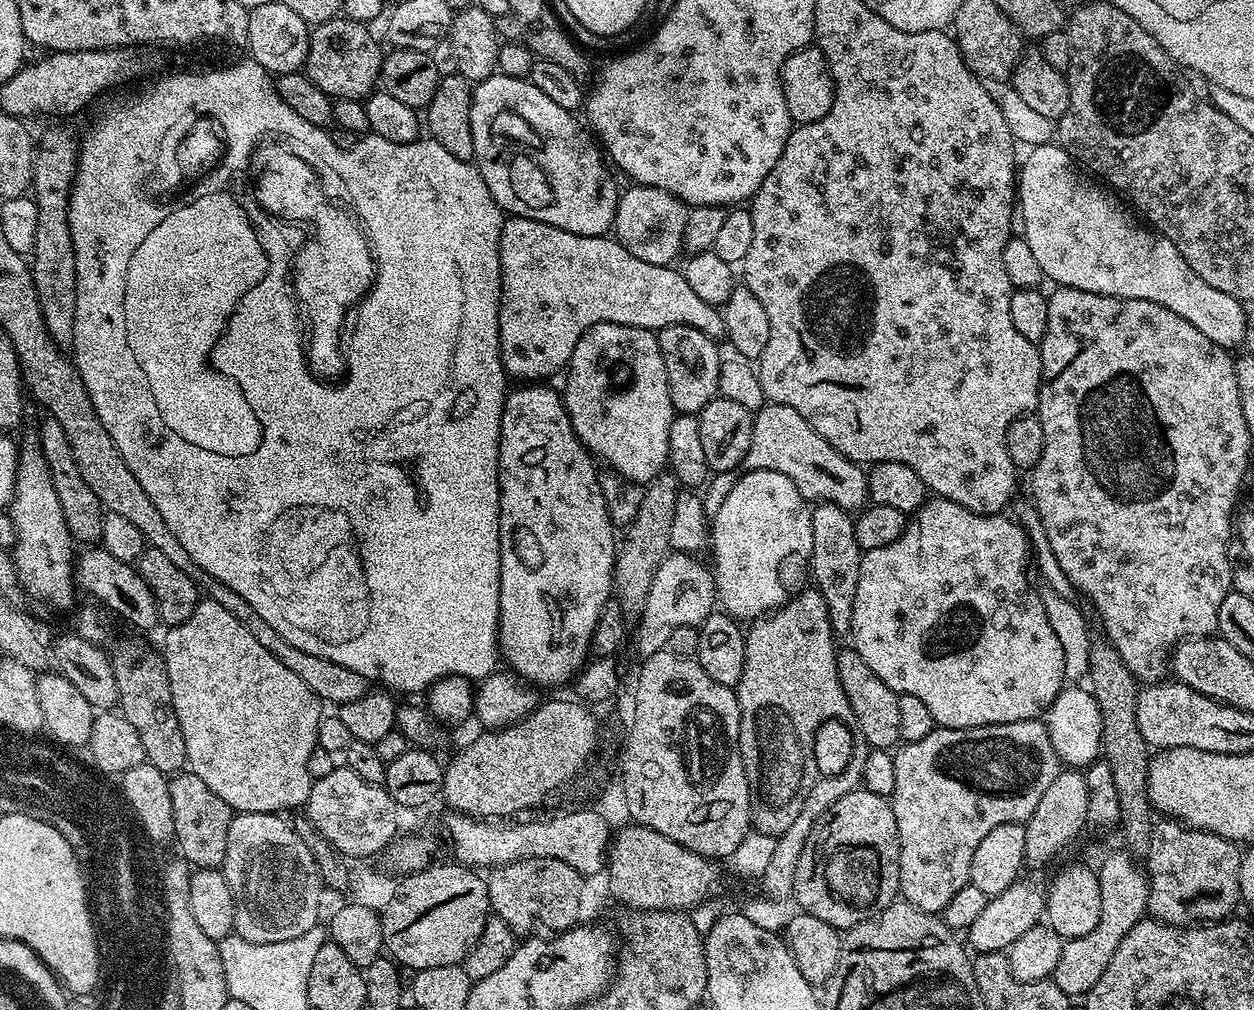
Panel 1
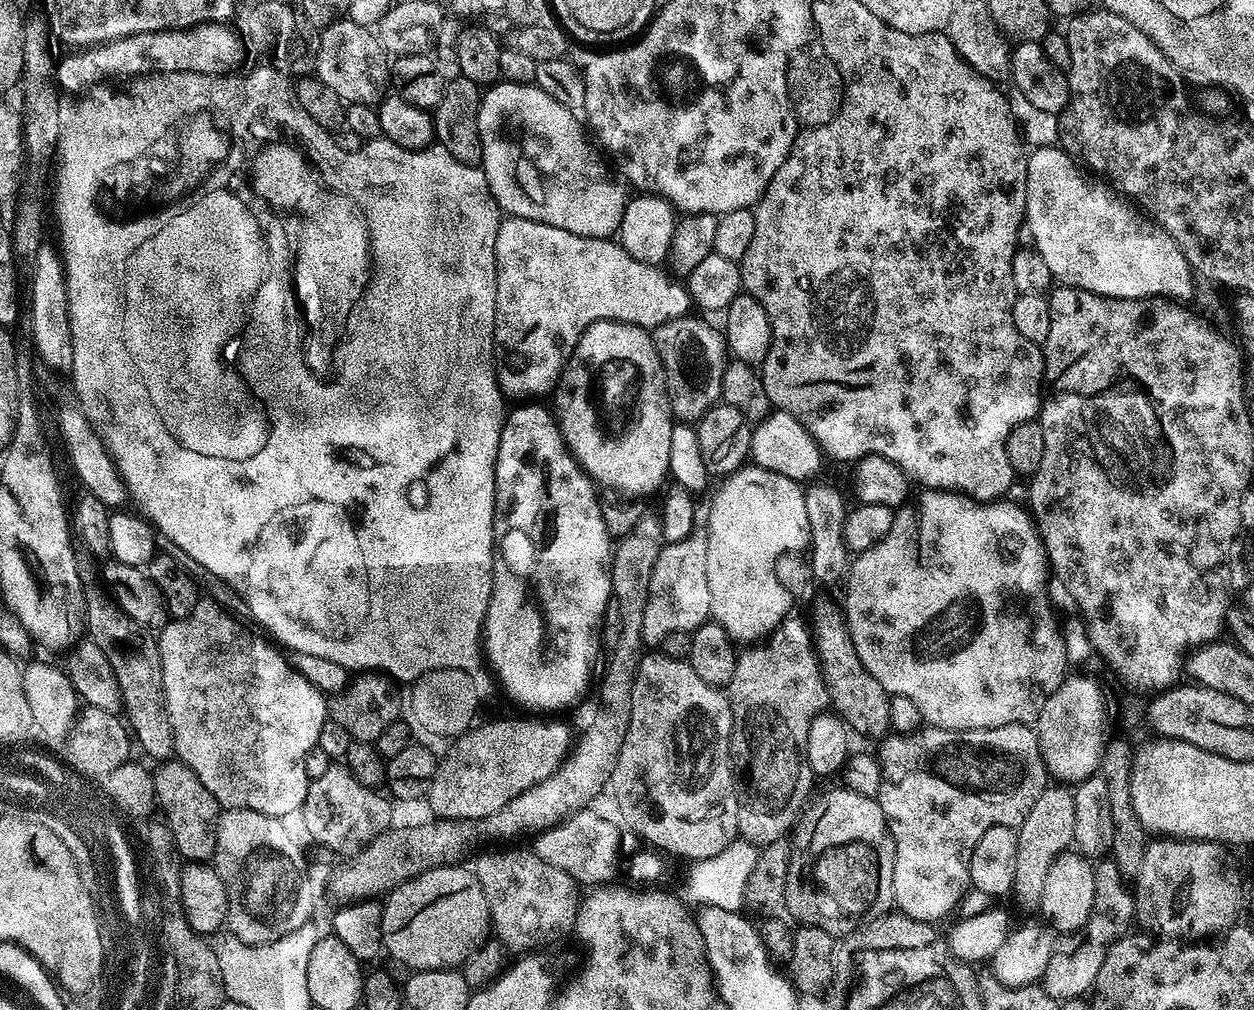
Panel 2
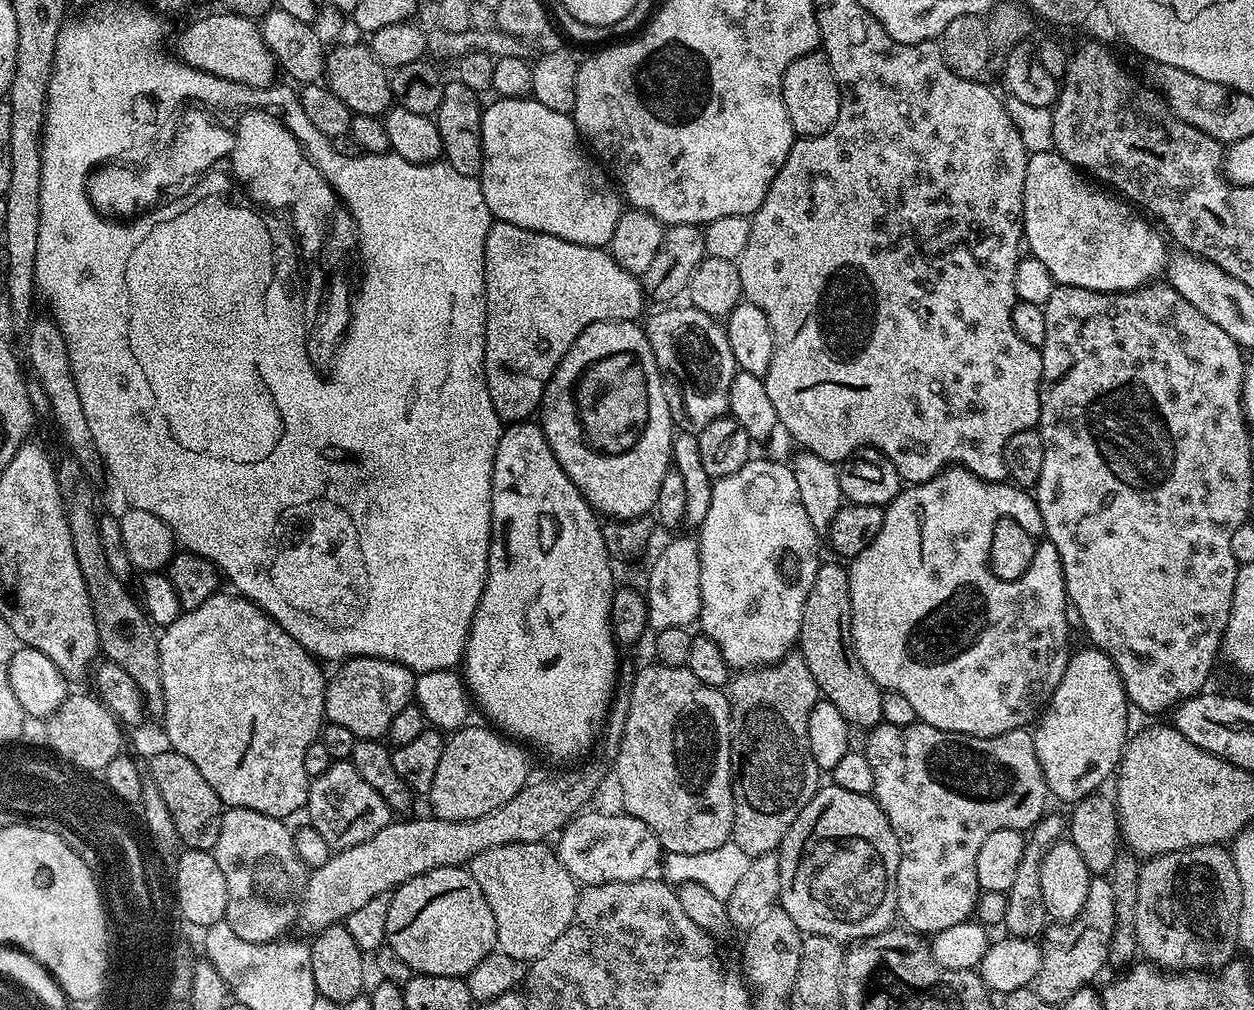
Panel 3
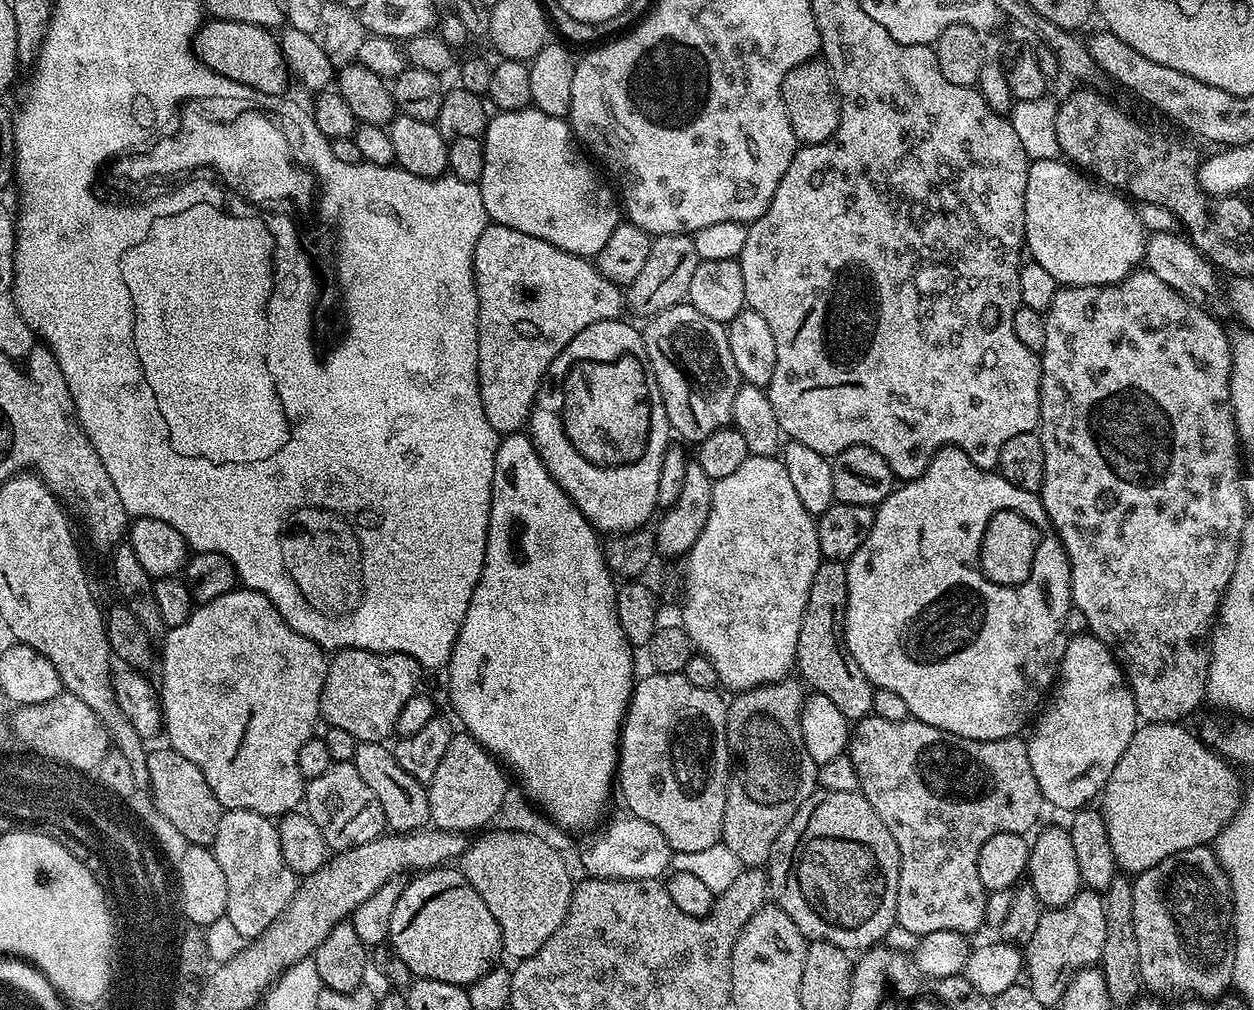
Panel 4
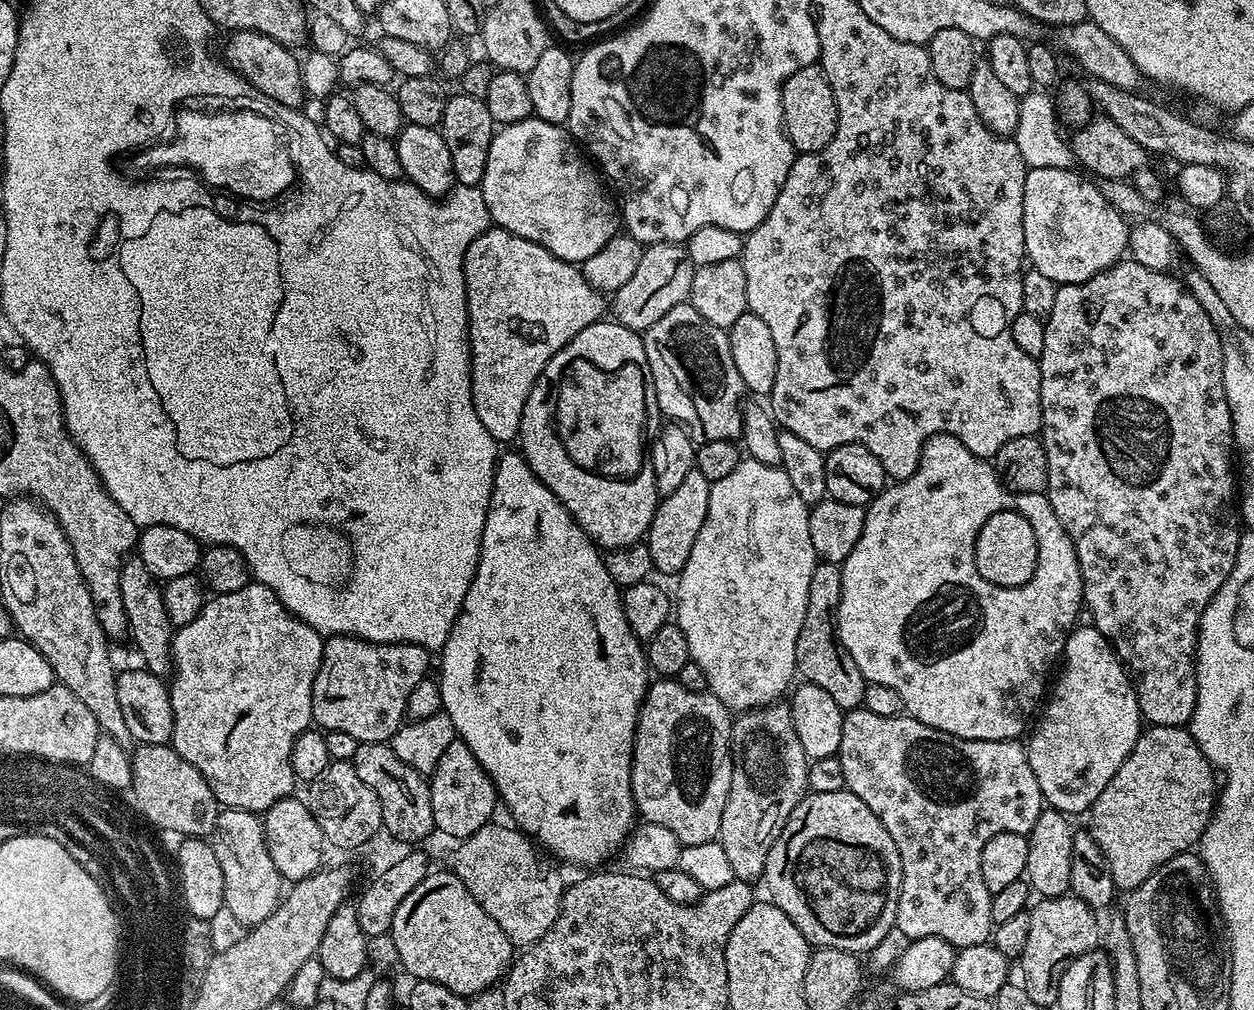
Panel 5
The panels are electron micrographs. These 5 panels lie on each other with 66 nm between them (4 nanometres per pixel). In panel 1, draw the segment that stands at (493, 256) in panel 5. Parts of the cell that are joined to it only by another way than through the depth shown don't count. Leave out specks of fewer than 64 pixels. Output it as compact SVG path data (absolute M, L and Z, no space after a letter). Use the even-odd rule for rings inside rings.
M512 216L505 219L502 238L500 239L500 360L504 364L504 371L509 377L512 376L516 382L540 382L543 376L552 376L556 371L563 369L568 360L574 354L574 346L585 336L595 324L625 324L635 328L646 328L649 330L659 330L666 326L675 324L692 325L702 330L708 336L720 338L725 335L724 317L721 309L715 304L702 302L694 290L690 290L690 282L686 282L683 271L666 264L651 264L642 262L642 258L634 258L630 250L621 246L619 240L611 235L603 236L575 236L566 230L558 230L553 224L543 224L530 218Z

